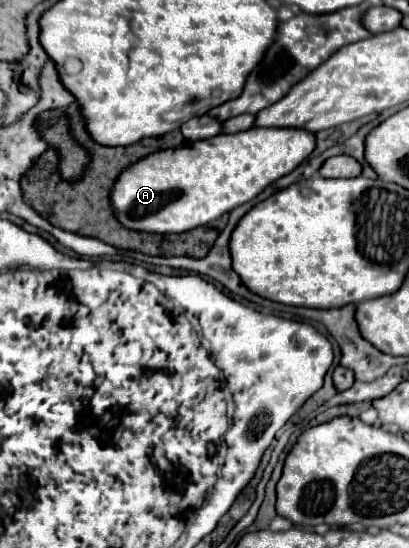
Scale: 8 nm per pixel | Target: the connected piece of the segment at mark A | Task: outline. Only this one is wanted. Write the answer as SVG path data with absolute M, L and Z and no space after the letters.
M250 128L250 130L244 130L244 132L238 132L238 134L220 134L216 138L208 138L208 140L200 140L200 142L194 142L190 146L182 146L182 148L168 148L168 150L160 150L160 152L154 152L150 154L148 158L142 158L140 162L136 162L134 166L130 166L128 170L124 170L120 174L120 178L116 180L116 186L112 188L112 206L114 206L114 212L116 212L116 218L120 220L122 226L126 228L134 228L134 230L142 230L142 232L158 232L158 234L166 234L166 232L188 232L196 226L206 226L210 224L212 220L220 218L222 214L234 210L236 206L256 198L266 186L270 186L272 182L276 182L278 178L286 176L288 172L292 172L296 166L300 166L316 148L316 136L312 136L312 132L300 132L300 128Z

